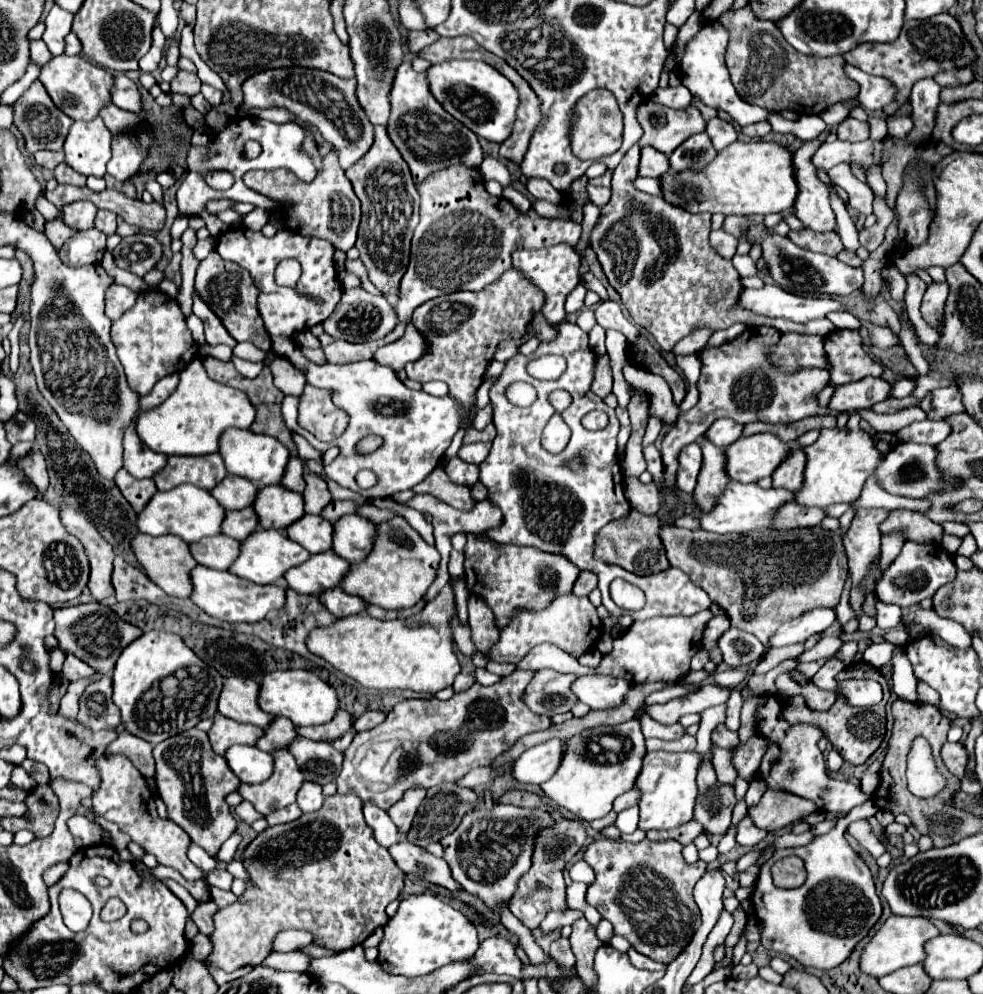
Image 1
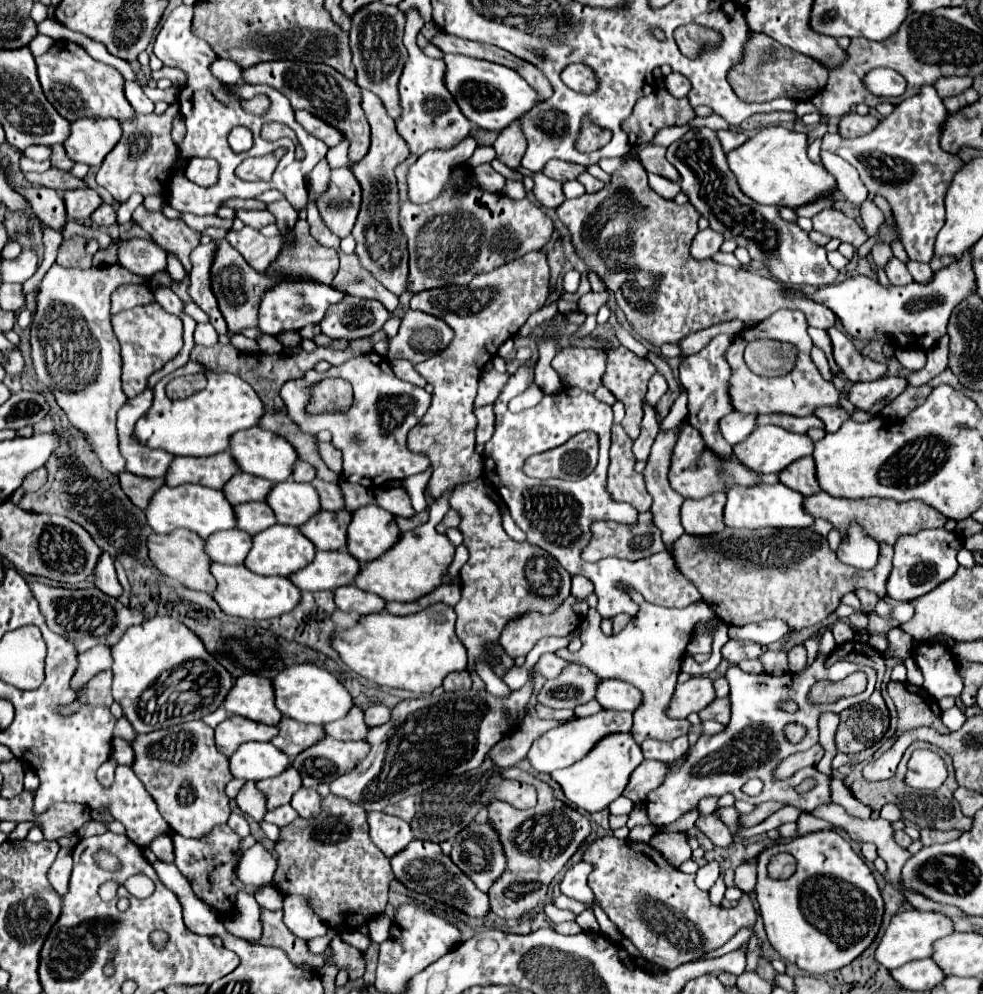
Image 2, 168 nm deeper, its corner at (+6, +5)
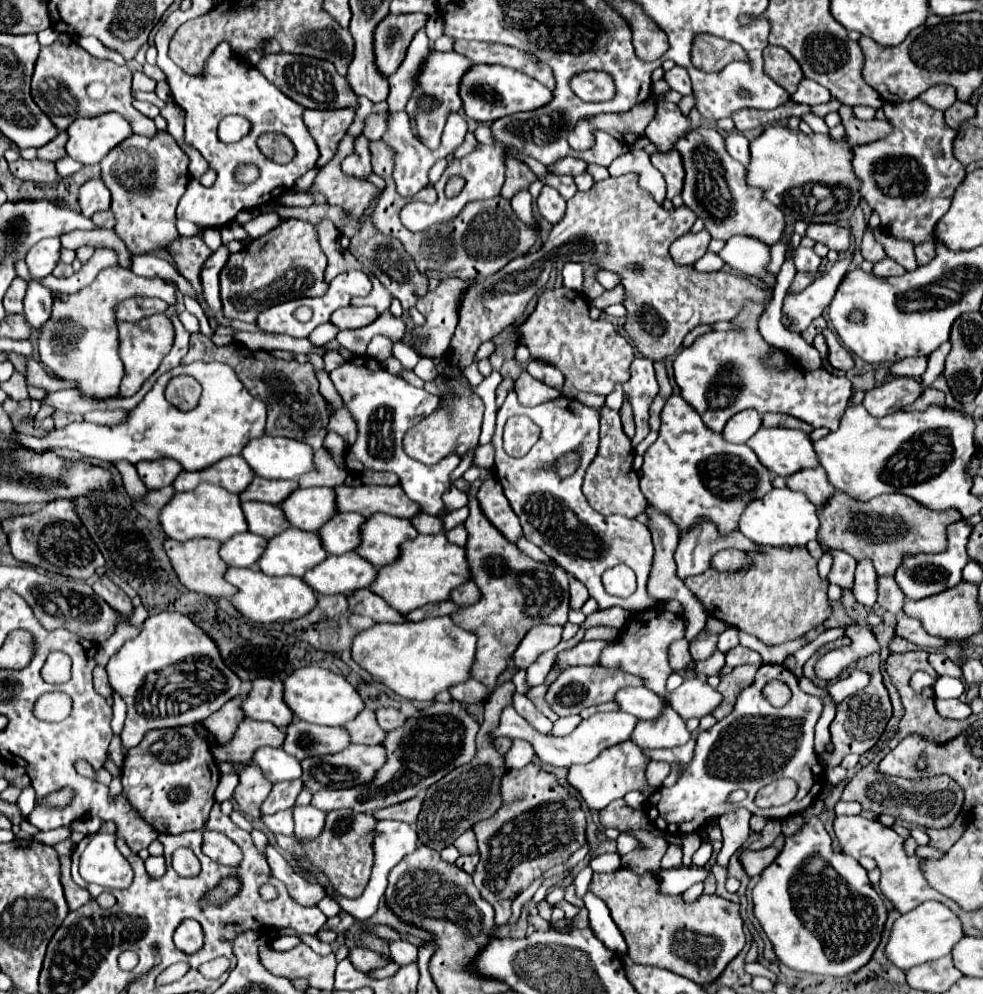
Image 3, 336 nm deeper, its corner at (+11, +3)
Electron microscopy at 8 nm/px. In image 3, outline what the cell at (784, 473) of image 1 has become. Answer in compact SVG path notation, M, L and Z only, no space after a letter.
M821 466L811 468L811 470L801 470L793 476L789 476L787 478L787 488L807 494L807 498L817 508L825 506L829 502L829 498L835 494L835 488L829 486L829 480L825 478L825 470Z

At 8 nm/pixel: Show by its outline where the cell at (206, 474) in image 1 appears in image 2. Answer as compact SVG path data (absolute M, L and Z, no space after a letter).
M220 452L208 458L188 458L188 456L176 456L174 464L170 464L170 472L166 472L166 484L168 486L180 486L180 484L202 484L220 490L226 480L236 474L238 466L230 452Z

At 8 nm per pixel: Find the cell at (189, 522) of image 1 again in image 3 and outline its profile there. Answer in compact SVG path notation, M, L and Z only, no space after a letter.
M201 484L193 492L177 492L173 500L161 510L161 526L169 538L181 542L193 538L215 538L219 542L227 542L231 536L249 530L239 496L215 484Z

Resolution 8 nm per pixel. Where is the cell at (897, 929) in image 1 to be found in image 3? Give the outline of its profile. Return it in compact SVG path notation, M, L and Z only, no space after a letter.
M929 900L917 906L915 910L903 914L895 924L889 938L889 944L885 948L887 958L901 970L909 970L913 966L939 960L951 952L951 948L963 938L961 920L941 902Z

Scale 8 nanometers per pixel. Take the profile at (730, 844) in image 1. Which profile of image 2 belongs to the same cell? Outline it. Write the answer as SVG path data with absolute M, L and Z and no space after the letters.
M712 860L708 864L704 864L698 872L696 872L696 886L700 890L710 890L714 886L714 882L718 880L720 876L720 868L718 868L718 862Z

